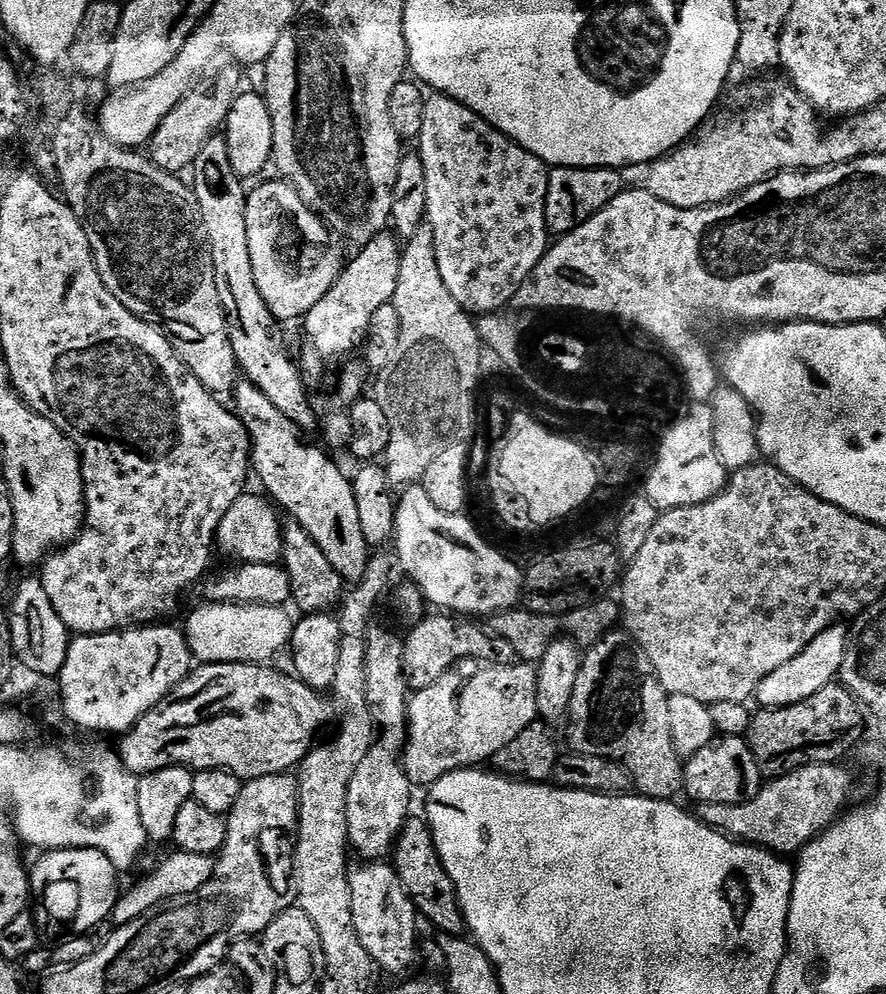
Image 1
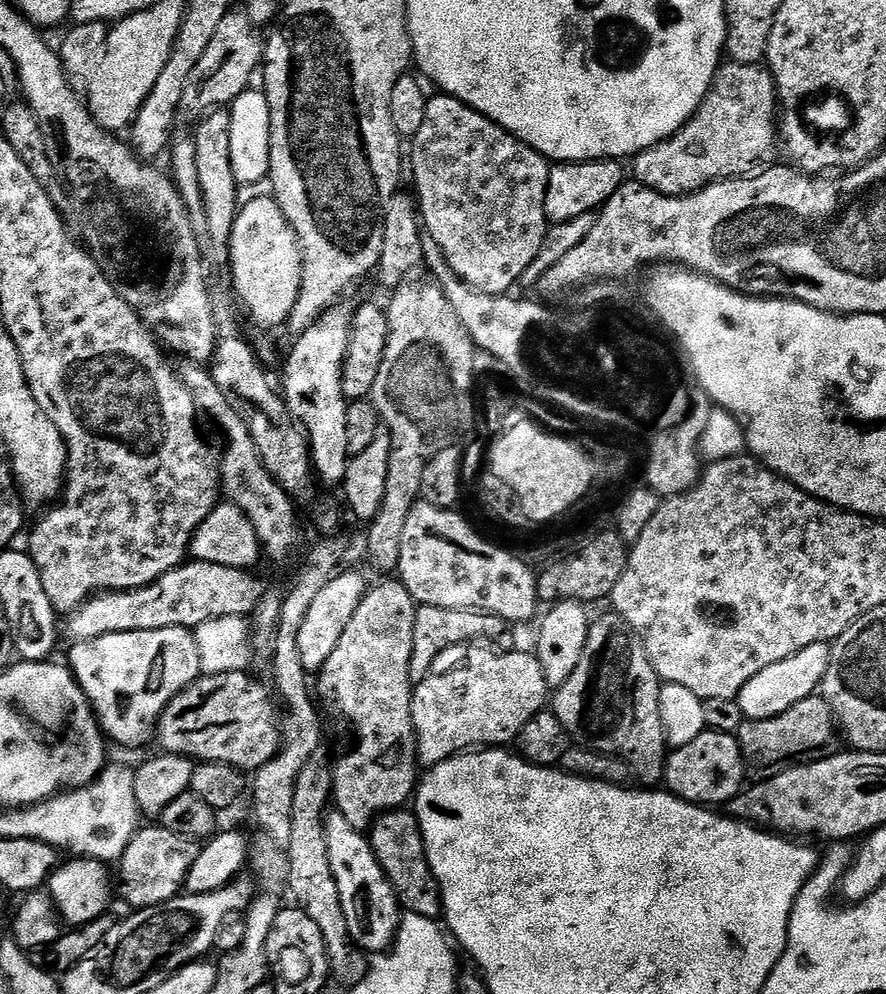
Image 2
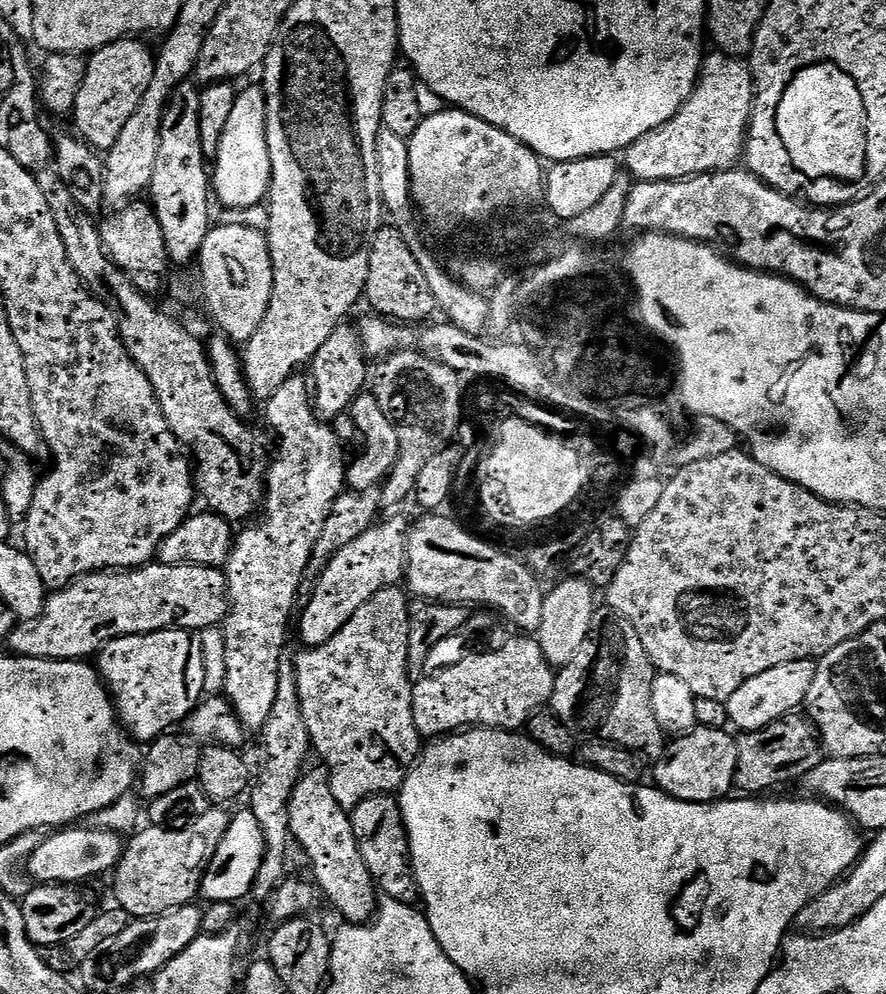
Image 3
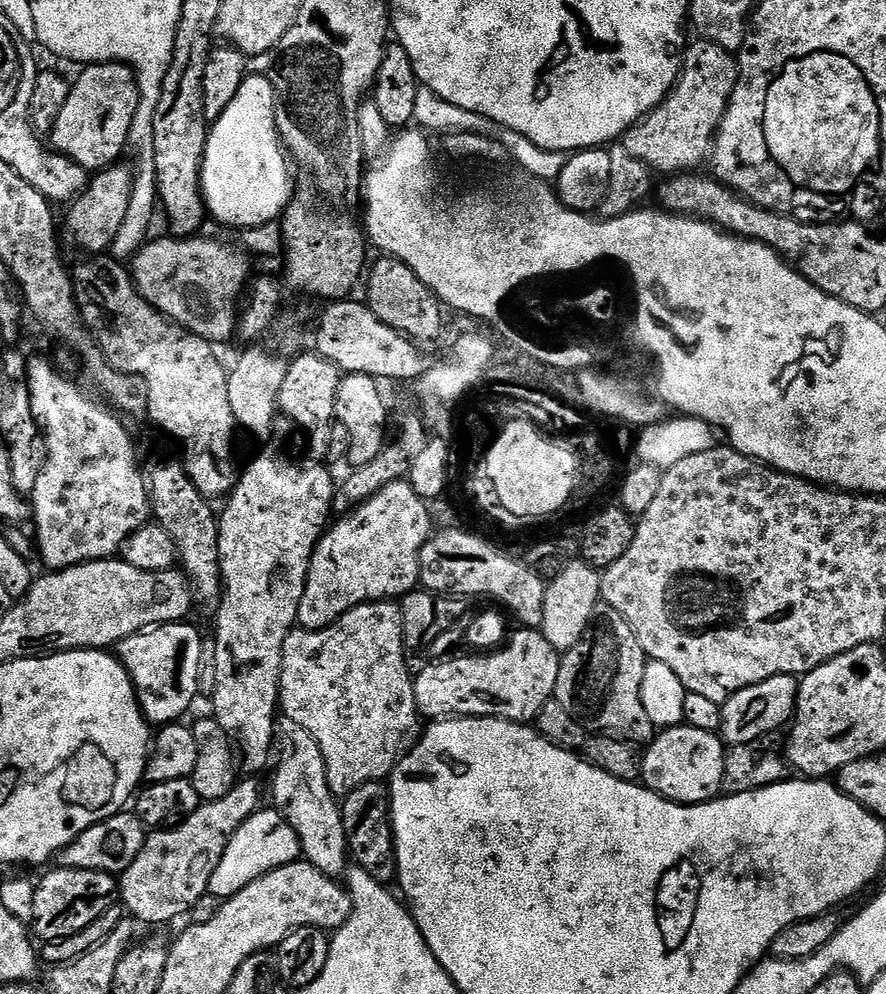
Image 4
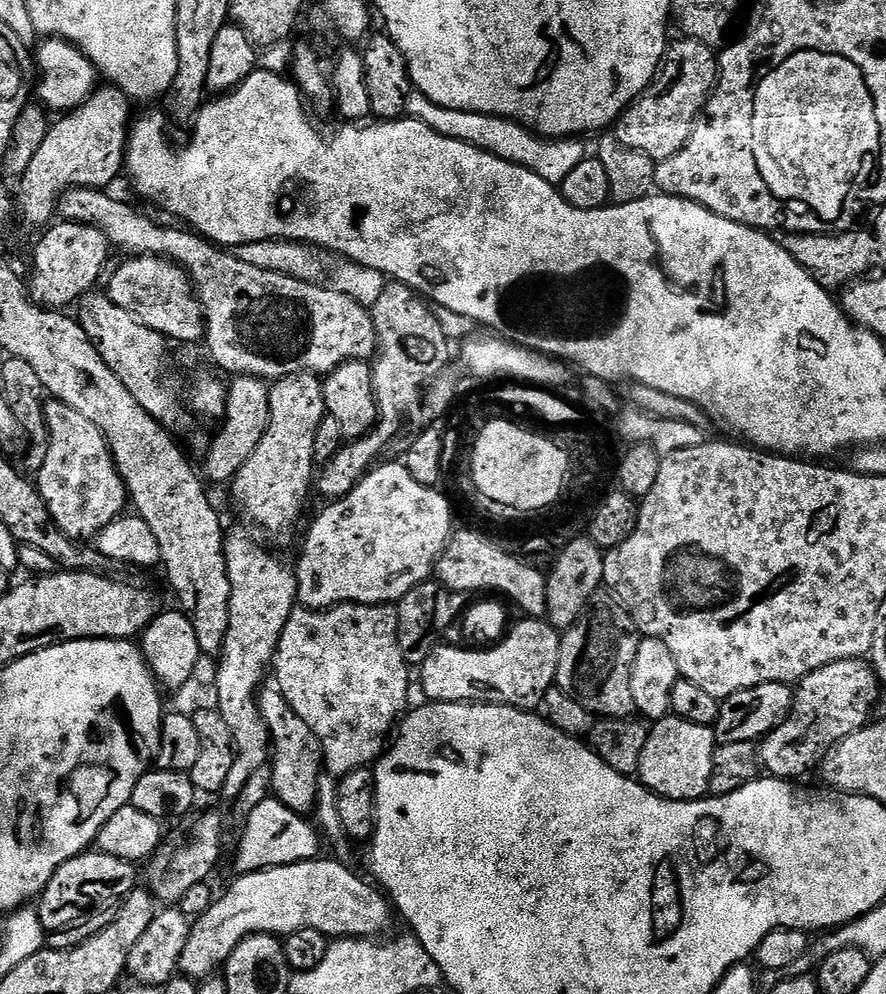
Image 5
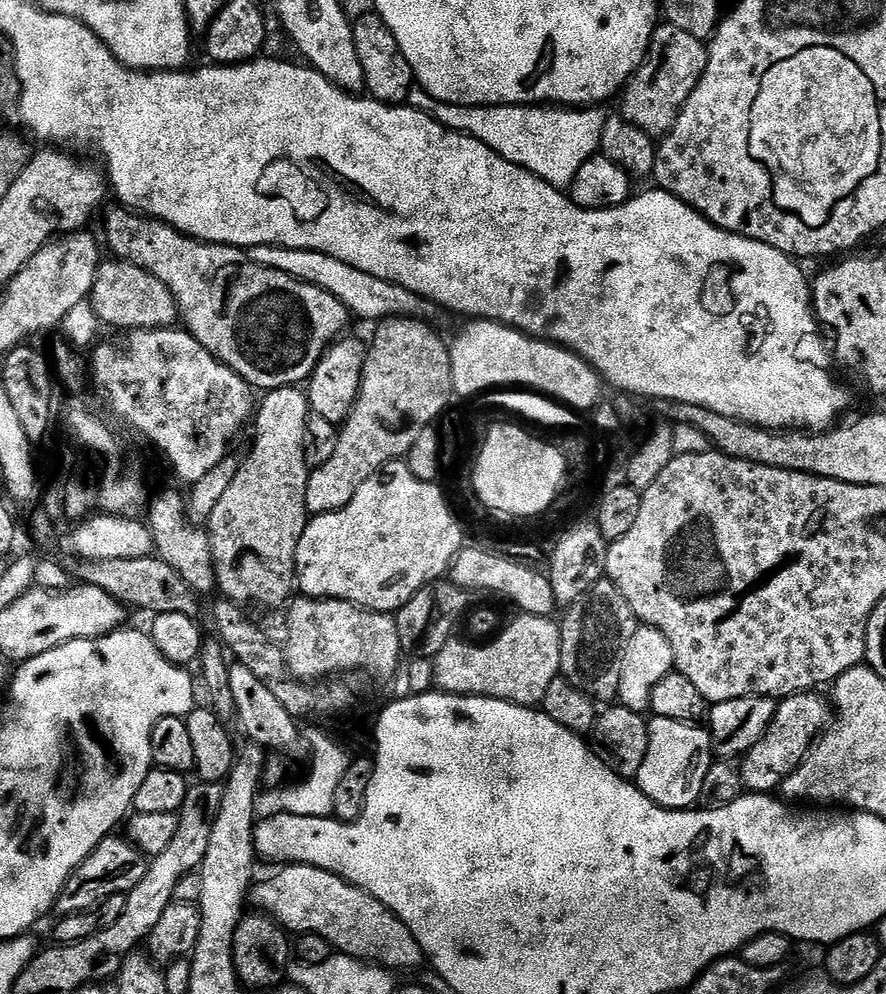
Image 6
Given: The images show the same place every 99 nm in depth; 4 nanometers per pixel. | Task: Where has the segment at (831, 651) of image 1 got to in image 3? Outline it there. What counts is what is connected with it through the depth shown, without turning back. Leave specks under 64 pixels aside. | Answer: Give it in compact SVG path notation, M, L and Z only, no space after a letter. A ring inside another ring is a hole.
M815 660L785 662L783 666L774 666L774 670L766 670L766 674L758 674L758 678L750 678L750 682L742 682L726 702L731 727L740 728L741 733L757 732L795 713L803 705L810 686L814 686L816 665Z

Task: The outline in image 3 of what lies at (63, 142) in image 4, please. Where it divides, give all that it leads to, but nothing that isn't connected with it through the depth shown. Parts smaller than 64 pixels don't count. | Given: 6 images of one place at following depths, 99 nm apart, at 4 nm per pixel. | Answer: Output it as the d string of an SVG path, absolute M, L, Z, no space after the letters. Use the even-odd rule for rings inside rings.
M143 39L115 40L87 57L86 78L82 78L82 90L78 90L71 119L76 120L79 139L89 148L107 150L116 145L122 126L138 110L138 102L142 102L146 90L150 90L150 82L154 82L156 52L140 40Z

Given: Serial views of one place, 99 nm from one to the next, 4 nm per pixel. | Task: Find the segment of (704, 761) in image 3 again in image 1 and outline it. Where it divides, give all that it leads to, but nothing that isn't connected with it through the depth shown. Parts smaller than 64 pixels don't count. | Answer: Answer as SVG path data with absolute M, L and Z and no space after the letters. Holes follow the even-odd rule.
M739 736L713 738L706 746L687 757L684 764L684 787L692 802L737 804L757 796L762 787L762 773L747 739Z

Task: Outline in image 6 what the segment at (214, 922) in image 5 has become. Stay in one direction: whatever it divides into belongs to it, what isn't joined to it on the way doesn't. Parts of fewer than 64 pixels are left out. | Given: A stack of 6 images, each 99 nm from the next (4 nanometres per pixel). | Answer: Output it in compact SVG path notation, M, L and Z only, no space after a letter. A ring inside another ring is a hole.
M288 864L279 871L277 876L272 876L261 884L259 881L250 893L250 900L260 907L257 909L271 916L281 928L292 934L317 932L319 936L326 938L326 942L332 944L337 953L375 964L377 968L397 970L396 968L416 968L420 963L425 963L424 951L420 949L408 927L391 910L382 906L378 898L366 894L366 890L362 890L357 884L347 884L342 878L326 870L305 864Z

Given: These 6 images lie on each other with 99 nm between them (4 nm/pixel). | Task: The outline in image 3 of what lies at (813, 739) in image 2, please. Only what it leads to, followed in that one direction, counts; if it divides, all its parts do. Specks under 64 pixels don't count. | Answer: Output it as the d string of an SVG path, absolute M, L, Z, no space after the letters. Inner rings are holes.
M789 714L762 730L743 733L737 739L736 749L735 787L741 788L744 794L764 794L767 788L776 788L791 780L799 781L808 773L809 766L817 763L822 756L822 744L812 721L800 714Z

